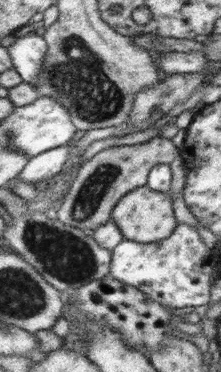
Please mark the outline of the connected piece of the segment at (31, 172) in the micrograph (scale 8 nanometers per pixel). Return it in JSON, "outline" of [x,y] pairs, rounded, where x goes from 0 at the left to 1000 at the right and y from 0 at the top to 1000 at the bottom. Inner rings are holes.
{"outline":[[[335,379],[330,390],[299,390],[294,395],[240,398],[235,406],[195,409],[186,417],[149,419],[122,433],[113,452],[81,468],[86,484],[113,489],[113,495],[163,495],[167,489],[204,487],[249,468],[262,468],[285,452],[290,441],[312,441],[312,409],[317,398],[330,398],[348,379]]]}

